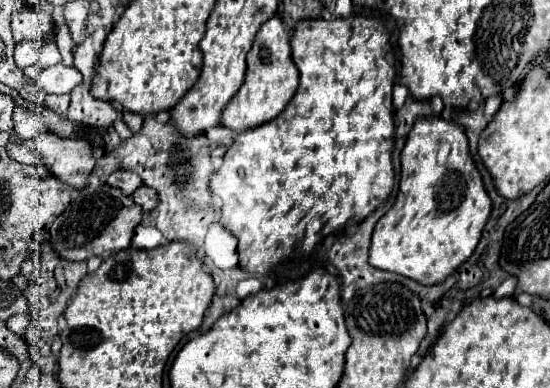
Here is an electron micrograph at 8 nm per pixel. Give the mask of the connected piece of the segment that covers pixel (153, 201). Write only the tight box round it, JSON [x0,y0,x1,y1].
[133,186,159,212]

